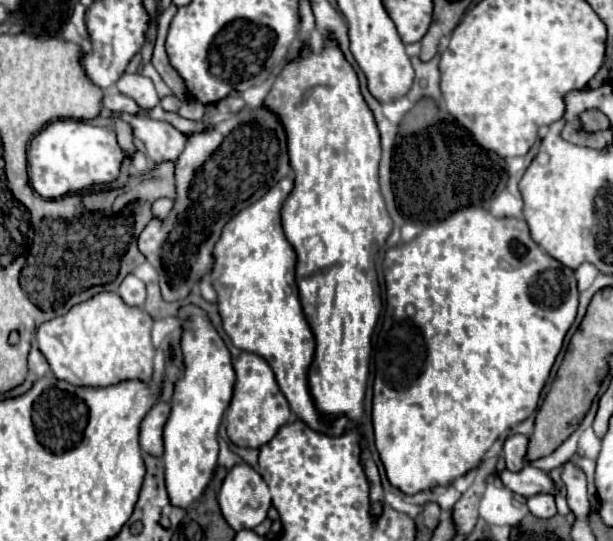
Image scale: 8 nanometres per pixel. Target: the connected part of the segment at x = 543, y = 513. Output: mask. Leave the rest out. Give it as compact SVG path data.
M535 494L527 498L527 506L529 506L529 512L537 518L553 518L557 514L553 494Z

